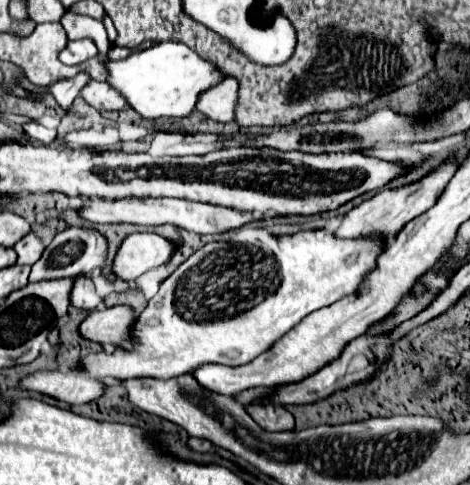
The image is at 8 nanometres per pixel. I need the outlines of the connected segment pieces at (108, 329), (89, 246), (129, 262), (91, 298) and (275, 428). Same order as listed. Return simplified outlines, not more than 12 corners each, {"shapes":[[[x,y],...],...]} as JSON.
{"shapes":[[[135,310],[91,312],[79,332],[103,346],[131,340]],[[95,228],[53,238],[29,282],[77,276],[107,262],[107,238]],[[151,232],[129,234],[113,274],[135,282],[167,262],[175,244]],[[79,274],[71,288],[71,304],[95,310],[103,298],[89,276]],[[251,402],[247,414],[265,430],[293,430],[293,416],[279,404]]]}

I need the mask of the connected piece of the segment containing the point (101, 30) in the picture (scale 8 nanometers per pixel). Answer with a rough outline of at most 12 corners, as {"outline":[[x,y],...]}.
{"outline":[[67,12],[63,24],[69,40],[90,38],[99,53],[111,45],[103,22]]}

